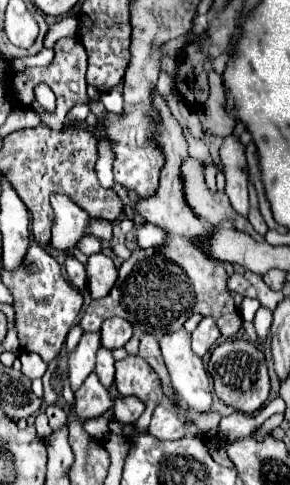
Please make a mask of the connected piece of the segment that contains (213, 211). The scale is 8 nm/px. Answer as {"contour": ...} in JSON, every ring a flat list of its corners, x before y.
{"contour":[[186,158,180,166,182,184,184,184,184,198,190,210,200,218,214,226,230,222,236,230,244,230,250,236,258,234,246,216,234,212,228,196,224,192,210,192,204,180,204,164,196,158]]}

